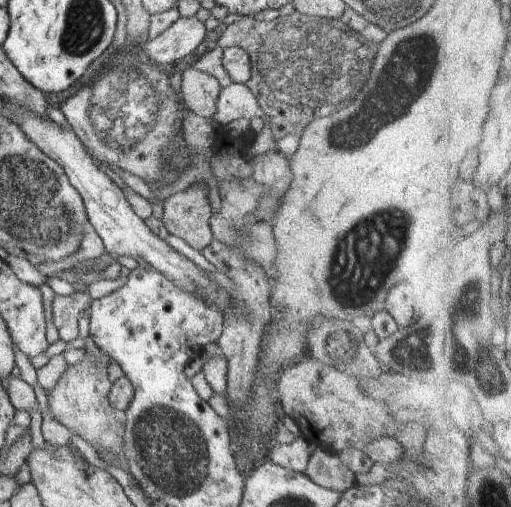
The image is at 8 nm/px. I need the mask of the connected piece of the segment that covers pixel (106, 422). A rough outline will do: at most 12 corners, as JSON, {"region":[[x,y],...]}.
{"region":[[71,365],[49,397],[52,418],[127,469],[106,366]]}

